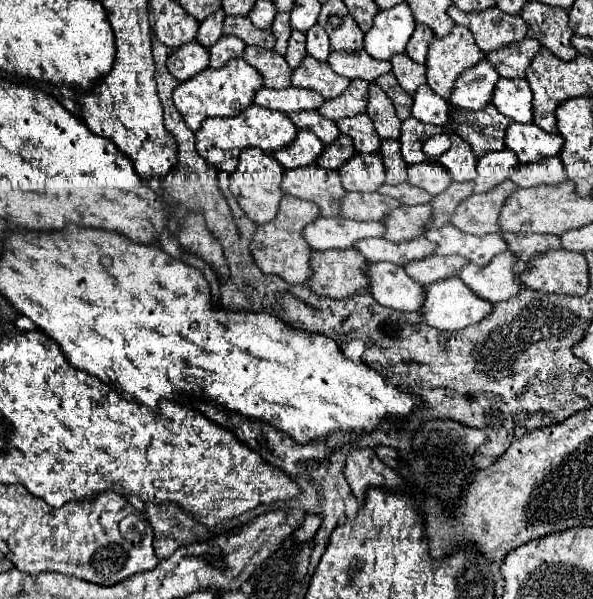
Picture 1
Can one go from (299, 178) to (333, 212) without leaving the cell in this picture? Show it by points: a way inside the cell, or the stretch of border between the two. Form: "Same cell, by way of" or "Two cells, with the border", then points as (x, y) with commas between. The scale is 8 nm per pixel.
Same cell, by way of (322, 192)

